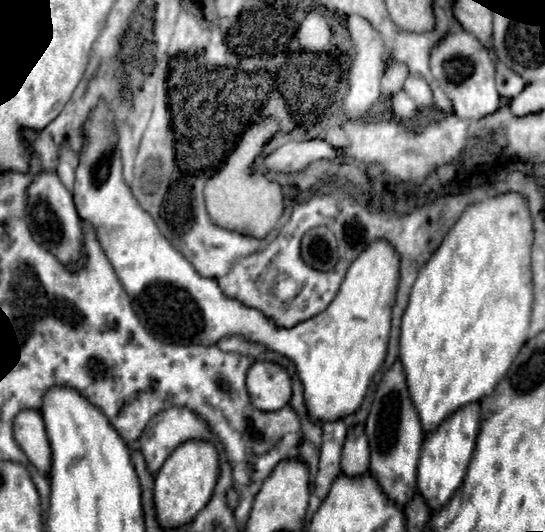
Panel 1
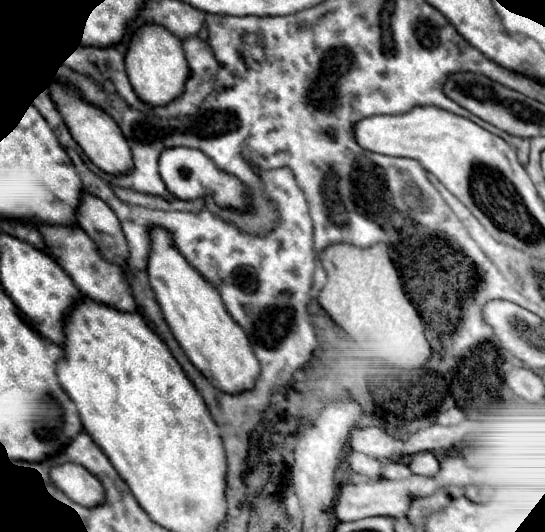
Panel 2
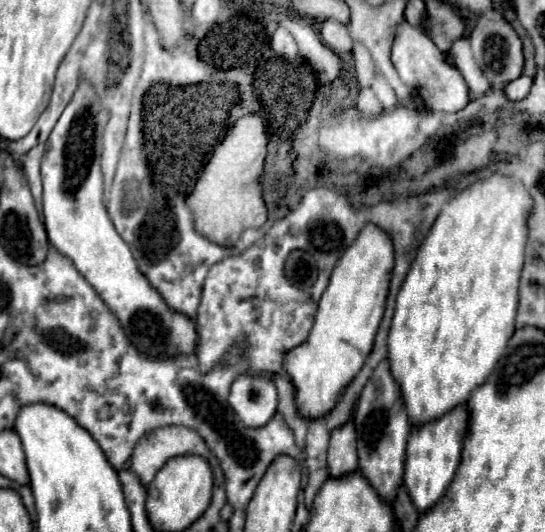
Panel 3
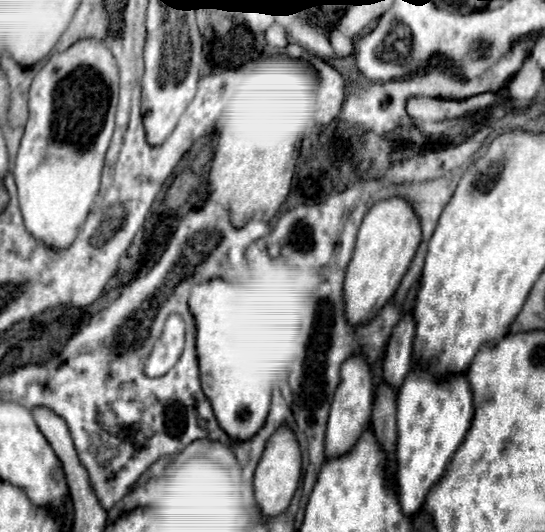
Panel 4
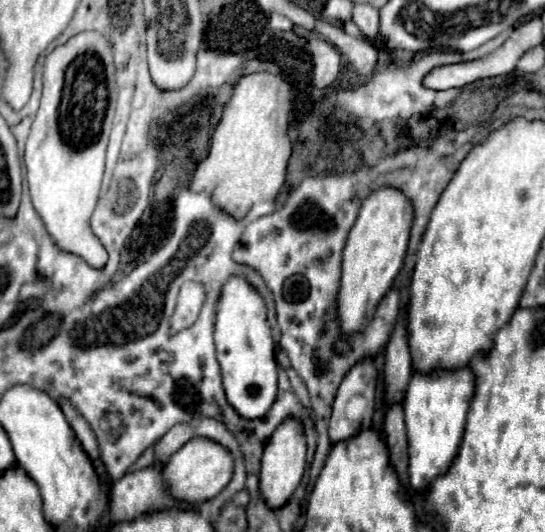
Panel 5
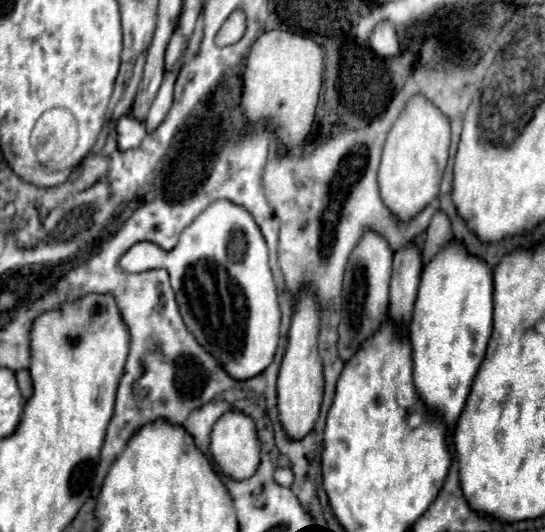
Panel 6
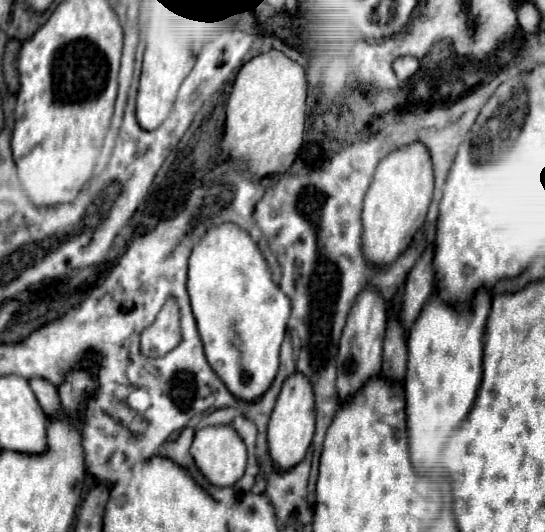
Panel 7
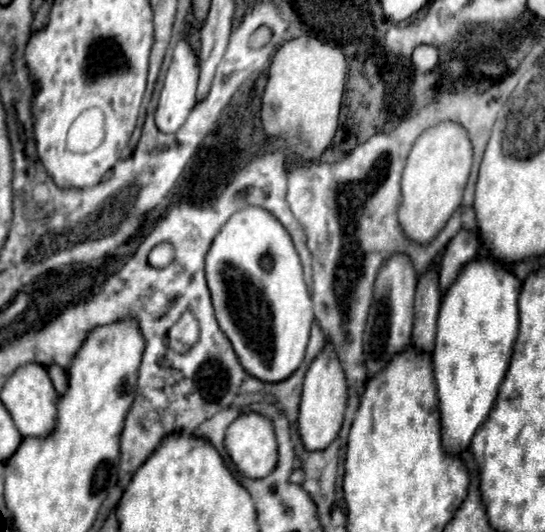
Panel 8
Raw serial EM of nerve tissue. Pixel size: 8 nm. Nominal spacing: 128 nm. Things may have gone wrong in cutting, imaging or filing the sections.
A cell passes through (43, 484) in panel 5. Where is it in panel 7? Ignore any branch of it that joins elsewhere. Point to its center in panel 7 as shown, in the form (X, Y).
(19, 425)

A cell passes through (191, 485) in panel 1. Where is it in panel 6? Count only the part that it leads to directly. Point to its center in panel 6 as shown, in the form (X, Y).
(235, 447)

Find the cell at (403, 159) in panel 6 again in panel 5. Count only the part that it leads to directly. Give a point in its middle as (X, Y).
(378, 247)

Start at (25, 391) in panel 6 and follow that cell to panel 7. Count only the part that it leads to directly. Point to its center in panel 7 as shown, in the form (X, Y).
(47, 394)

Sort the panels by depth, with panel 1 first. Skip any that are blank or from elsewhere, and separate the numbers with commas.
1, 3, 2, 5, 4, 7, 8, 6

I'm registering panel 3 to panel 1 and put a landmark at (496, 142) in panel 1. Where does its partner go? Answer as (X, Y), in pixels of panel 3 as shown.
(472, 153)

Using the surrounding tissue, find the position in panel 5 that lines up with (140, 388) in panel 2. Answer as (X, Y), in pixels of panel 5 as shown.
(450, 295)

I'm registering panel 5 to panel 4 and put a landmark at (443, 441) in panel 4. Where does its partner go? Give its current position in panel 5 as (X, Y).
(451, 409)

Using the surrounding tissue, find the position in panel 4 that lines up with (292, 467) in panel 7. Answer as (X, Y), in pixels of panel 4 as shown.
(282, 496)

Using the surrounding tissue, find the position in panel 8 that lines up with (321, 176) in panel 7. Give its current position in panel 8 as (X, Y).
(350, 173)

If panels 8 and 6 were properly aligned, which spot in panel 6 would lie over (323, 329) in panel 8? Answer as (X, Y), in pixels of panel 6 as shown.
(296, 333)

